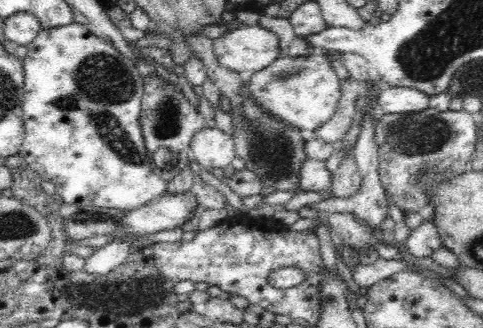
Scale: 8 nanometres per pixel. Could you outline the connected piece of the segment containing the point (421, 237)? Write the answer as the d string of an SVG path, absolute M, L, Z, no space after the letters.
M432 211L426 212L426 220L410 233L406 239L406 248L413 257L429 257L442 246L437 226L433 223Z

